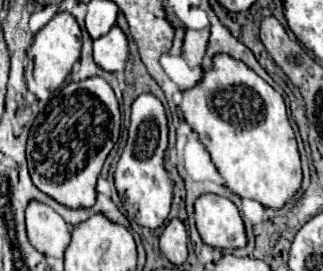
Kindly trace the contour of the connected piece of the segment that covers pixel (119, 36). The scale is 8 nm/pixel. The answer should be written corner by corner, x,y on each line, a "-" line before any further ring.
114,25
106,35
94,41
94,61
106,71
122,71
128,59
128,39
124,31

